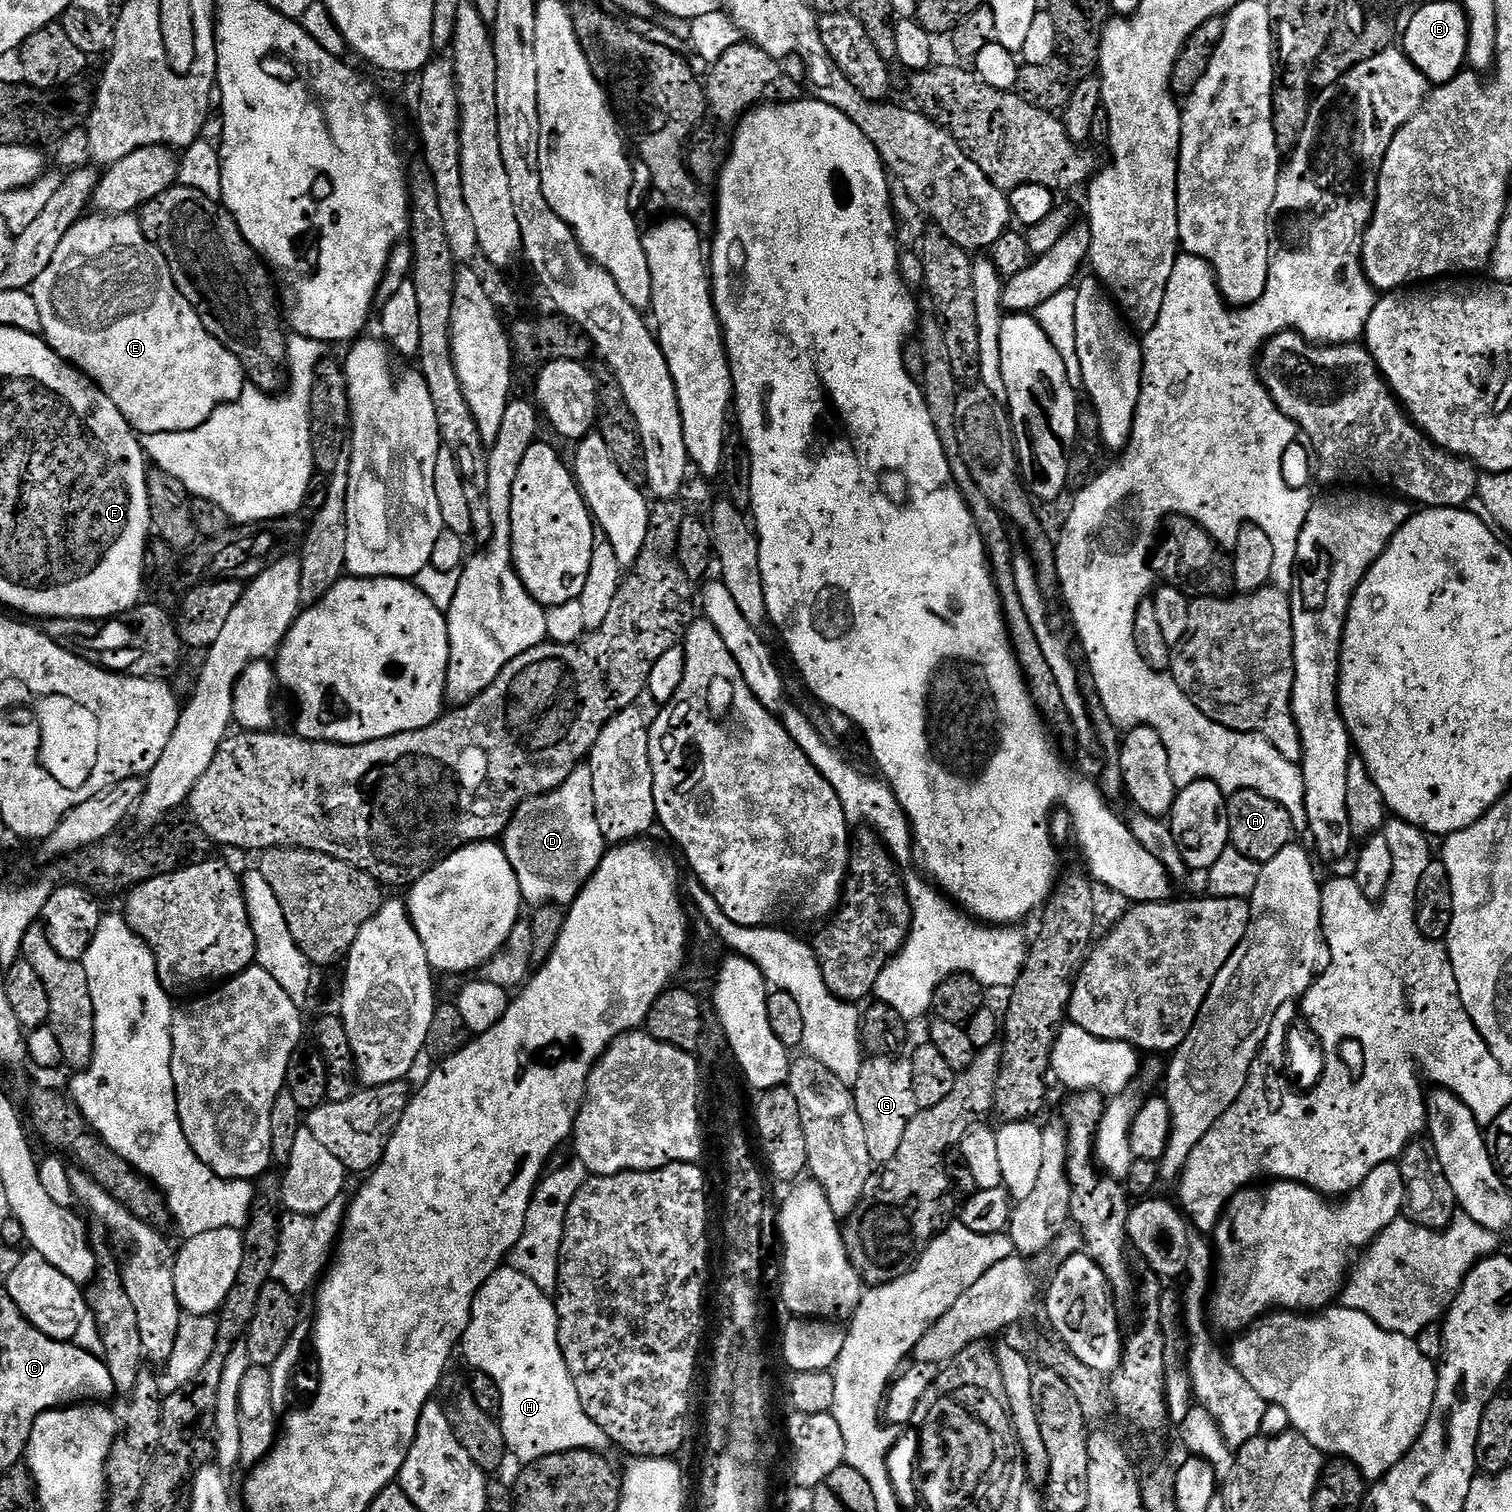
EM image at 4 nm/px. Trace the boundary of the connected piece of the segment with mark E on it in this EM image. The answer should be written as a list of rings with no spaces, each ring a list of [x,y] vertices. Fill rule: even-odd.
[[[88,214],[85,215],[62,238],[54,258],[50,258],[50,266],[38,274],[38,278],[32,284],[31,289],[34,303],[38,305],[38,314],[42,317],[42,333],[45,340],[62,359],[70,364],[75,364],[84,375],[94,381],[118,406],[118,410],[126,418],[126,422],[140,434],[162,434],[163,432],[185,432],[191,428],[202,426],[214,410],[218,410],[223,404],[234,402],[244,392],[246,387],[246,373],[244,365],[238,357],[229,350],[218,338],[214,338],[206,330],[202,318],[186,302],[186,298],[178,290],[174,282],[172,272],[168,268],[168,262],[164,259],[159,248],[144,234],[144,229],[137,217],[132,214]]]

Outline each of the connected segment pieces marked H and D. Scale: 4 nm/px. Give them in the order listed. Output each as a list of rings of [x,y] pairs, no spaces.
[[[501,1266],[491,1278],[480,1287],[480,1292],[476,1295],[476,1301],[472,1304],[472,1320],[468,1323],[468,1329],[462,1341],[462,1353],[473,1364],[472,1368],[477,1372],[485,1372],[498,1384],[498,1388],[502,1394],[501,1410],[498,1413],[498,1423],[500,1426],[500,1436],[503,1443],[517,1456],[518,1459],[524,1460],[525,1465],[533,1464],[536,1460],[546,1458],[550,1454],[558,1454],[559,1452],[573,1452],[574,1450],[596,1450],[601,1447],[600,1443],[605,1443],[606,1437],[600,1425],[595,1424],[590,1418],[590,1414],[586,1414],[586,1410],[582,1406],[582,1398],[578,1398],[578,1390],[574,1386],[574,1378],[570,1374],[570,1370],[566,1366],[566,1358],[564,1351],[560,1348],[560,1317],[556,1314],[556,1305],[550,1299],[549,1293],[544,1292],[536,1283],[526,1274],[522,1274],[518,1269],[511,1266]]]
[[[575,768],[562,786],[520,804],[502,837],[502,847],[520,883],[520,894],[532,906],[571,905],[598,870],[606,841],[598,826],[594,806],[592,769]]]

